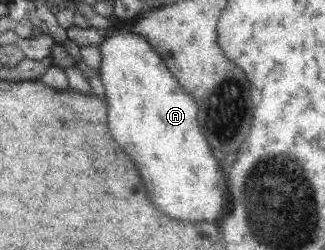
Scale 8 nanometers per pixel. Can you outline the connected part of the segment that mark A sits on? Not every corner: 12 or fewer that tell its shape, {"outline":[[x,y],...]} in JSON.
{"outline":[[113,25],[108,128],[168,216],[214,222],[225,169],[198,105],[143,36]]}

